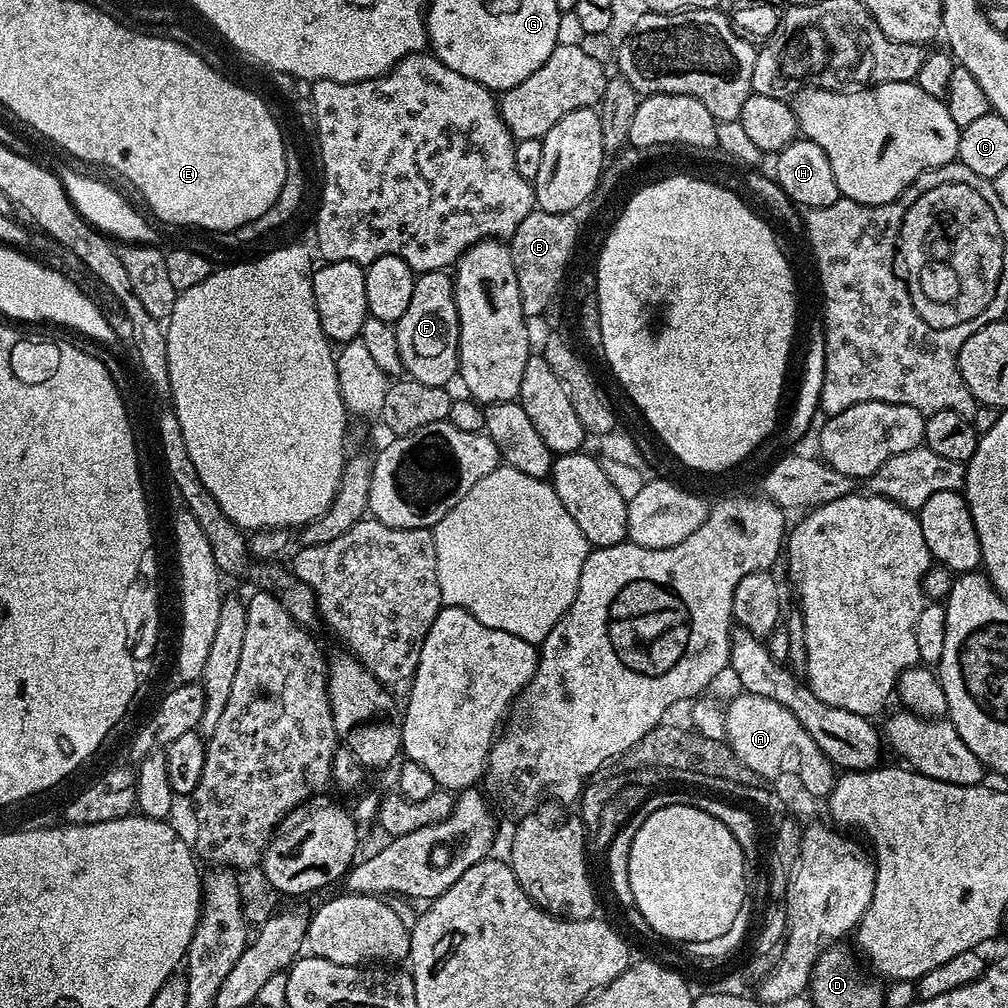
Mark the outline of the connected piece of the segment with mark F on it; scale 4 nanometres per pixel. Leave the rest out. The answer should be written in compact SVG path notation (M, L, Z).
M447 271L421 272L417 275L414 294L410 298L410 306L406 310L406 314L402 314L402 318L396 321L394 327L396 330L396 349L400 355L400 361L404 364L404 372L407 373L411 379L417 380L418 382L426 382L426 386L438 386L439 388L451 385L451 380L453 379L455 381L457 379L458 369L460 367L460 315L458 314L458 306L456 305L454 280Z

